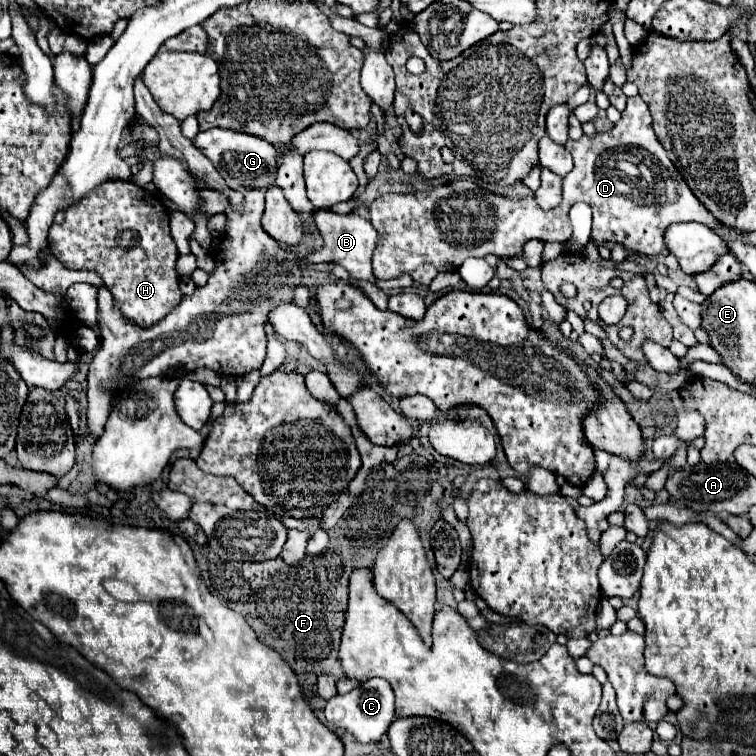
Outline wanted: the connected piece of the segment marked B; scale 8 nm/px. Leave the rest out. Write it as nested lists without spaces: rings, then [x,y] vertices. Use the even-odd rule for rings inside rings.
[[[319,209],[317,215],[315,215],[315,223],[319,227],[319,233],[325,241],[323,249],[319,251],[309,253],[307,258],[304,259],[307,263],[323,263],[323,261],[333,261],[333,263],[339,263],[343,265],[351,279],[357,279],[357,281],[373,281],[373,269],[371,269],[371,257],[373,257],[373,251],[377,249],[377,241],[379,241],[379,233],[373,229],[373,225],[355,215],[355,213],[349,213],[349,215],[337,215],[329,209]]]

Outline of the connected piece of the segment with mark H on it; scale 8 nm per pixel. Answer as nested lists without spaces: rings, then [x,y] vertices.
[[[107,181],[79,205],[67,209],[65,221],[49,229],[49,251],[67,269],[95,271],[111,291],[121,315],[139,327],[161,321],[183,297],[175,269],[179,251],[169,233],[169,211],[157,195],[133,181]]]

